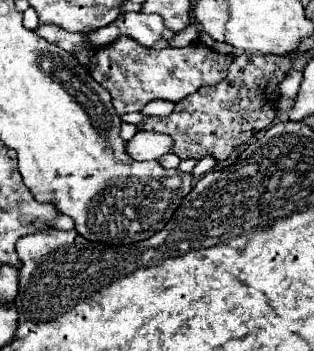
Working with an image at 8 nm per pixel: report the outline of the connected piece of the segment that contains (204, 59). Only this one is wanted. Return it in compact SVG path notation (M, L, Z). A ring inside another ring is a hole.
M120 37L112 45L92 55L90 75L112 95L112 103L118 115L142 111L148 101L168 99L172 103L198 91L204 85L216 85L226 77L226 67L232 55L222 55L202 43L192 43L184 49L150 49L128 37Z

